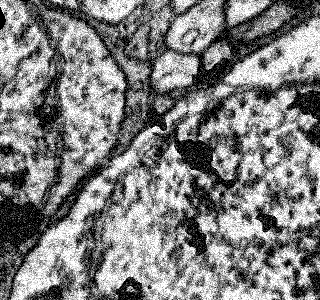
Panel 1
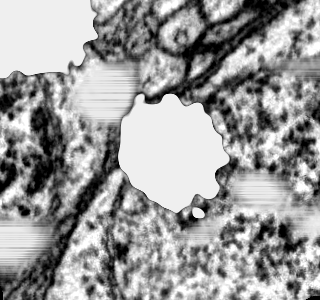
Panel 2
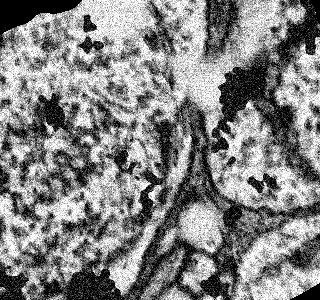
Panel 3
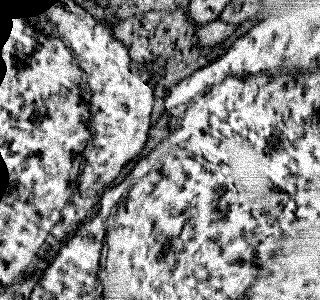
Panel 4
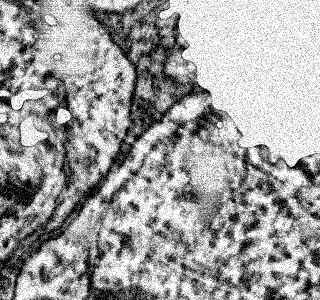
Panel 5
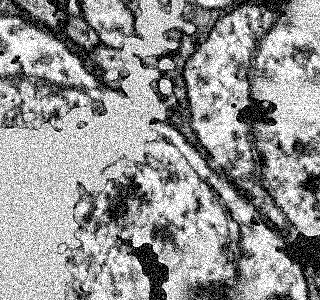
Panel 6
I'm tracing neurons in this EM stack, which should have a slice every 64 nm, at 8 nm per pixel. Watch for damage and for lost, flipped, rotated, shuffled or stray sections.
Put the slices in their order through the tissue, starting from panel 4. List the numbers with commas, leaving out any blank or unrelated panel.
4, 6, 5, 1, 2, 3

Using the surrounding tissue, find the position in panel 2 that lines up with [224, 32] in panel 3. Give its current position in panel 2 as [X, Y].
[54, 225]

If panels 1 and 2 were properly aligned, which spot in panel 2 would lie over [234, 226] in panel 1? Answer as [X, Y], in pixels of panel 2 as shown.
[246, 213]

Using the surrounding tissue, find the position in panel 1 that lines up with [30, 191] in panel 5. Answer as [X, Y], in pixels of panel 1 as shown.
[22, 180]

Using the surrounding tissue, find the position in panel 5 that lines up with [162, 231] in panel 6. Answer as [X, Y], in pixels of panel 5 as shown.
[159, 237]

